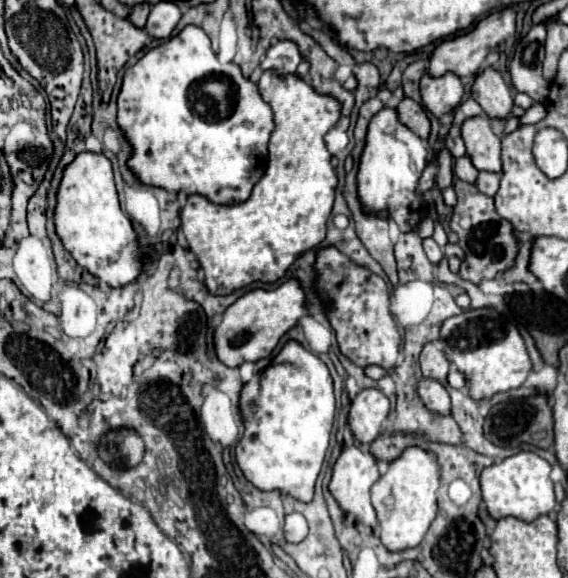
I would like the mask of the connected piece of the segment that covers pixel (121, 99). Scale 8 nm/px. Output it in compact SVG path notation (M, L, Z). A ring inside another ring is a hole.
M188 25L178 35L170 37L166 43L150 49L134 67L126 69L122 89L120 89L120 95L118 95L118 125L126 133L126 137L130 139L130 143L134 147L134 153L132 153L128 165L138 175L138 179L142 183L162 187L166 191L176 191L176 193L178 191L184 191L188 195L198 193L198 195L204 195L206 199L210 199L214 203L242 203L242 201L246 201L250 197L256 181L266 171L266 155L268 155L266 145L270 141L270 133L274 131L274 113L272 113L270 105L266 101L262 101L262 95L258 93L258 85L252 83L250 79L246 79L238 65L230 65L230 63L222 65L218 61L216 53L212 51L208 35L200 27Z

